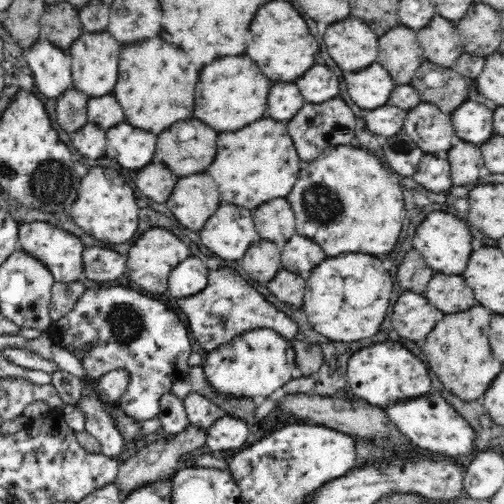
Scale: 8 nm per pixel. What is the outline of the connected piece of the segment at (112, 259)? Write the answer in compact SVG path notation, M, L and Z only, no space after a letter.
M85 247L83 250L84 276L88 280L106 282L120 278L127 272L127 256L106 248Z

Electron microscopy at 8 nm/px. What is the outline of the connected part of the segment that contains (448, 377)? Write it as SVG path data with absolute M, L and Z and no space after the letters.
M474 306L458 314L446 314L424 342L424 356L430 370L450 392L454 392L462 400L479 402L492 380L496 378L496 368L498 372L502 370L502 364L496 362L486 338L490 316L492 312L482 306Z

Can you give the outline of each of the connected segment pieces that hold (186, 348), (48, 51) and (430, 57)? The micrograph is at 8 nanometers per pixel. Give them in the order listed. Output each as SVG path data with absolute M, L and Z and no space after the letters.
M124 286L86 288L72 311L64 318L52 321L46 332L54 343L70 353L80 353L79 360L91 378L99 379L111 370L126 370L129 378L128 386L124 394L116 400L116 404L123 414L139 422L158 418L162 394L170 391L176 380L184 378L185 372L190 368L189 358L193 353L188 328L172 310L168 310L168 306L164 306L156 298L150 298L148 294L140 294Z
M39 39L30 49L24 50L38 90L56 98L72 89L71 56L67 50L56 47L47 39Z
M437 14L424 29L417 32L417 42L426 60L444 68L451 68L465 52L460 34L452 21Z

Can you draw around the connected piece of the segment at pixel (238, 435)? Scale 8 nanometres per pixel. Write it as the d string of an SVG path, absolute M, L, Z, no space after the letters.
M227 414L209 426L206 446L216 452L242 449L247 443L248 430L244 419Z

